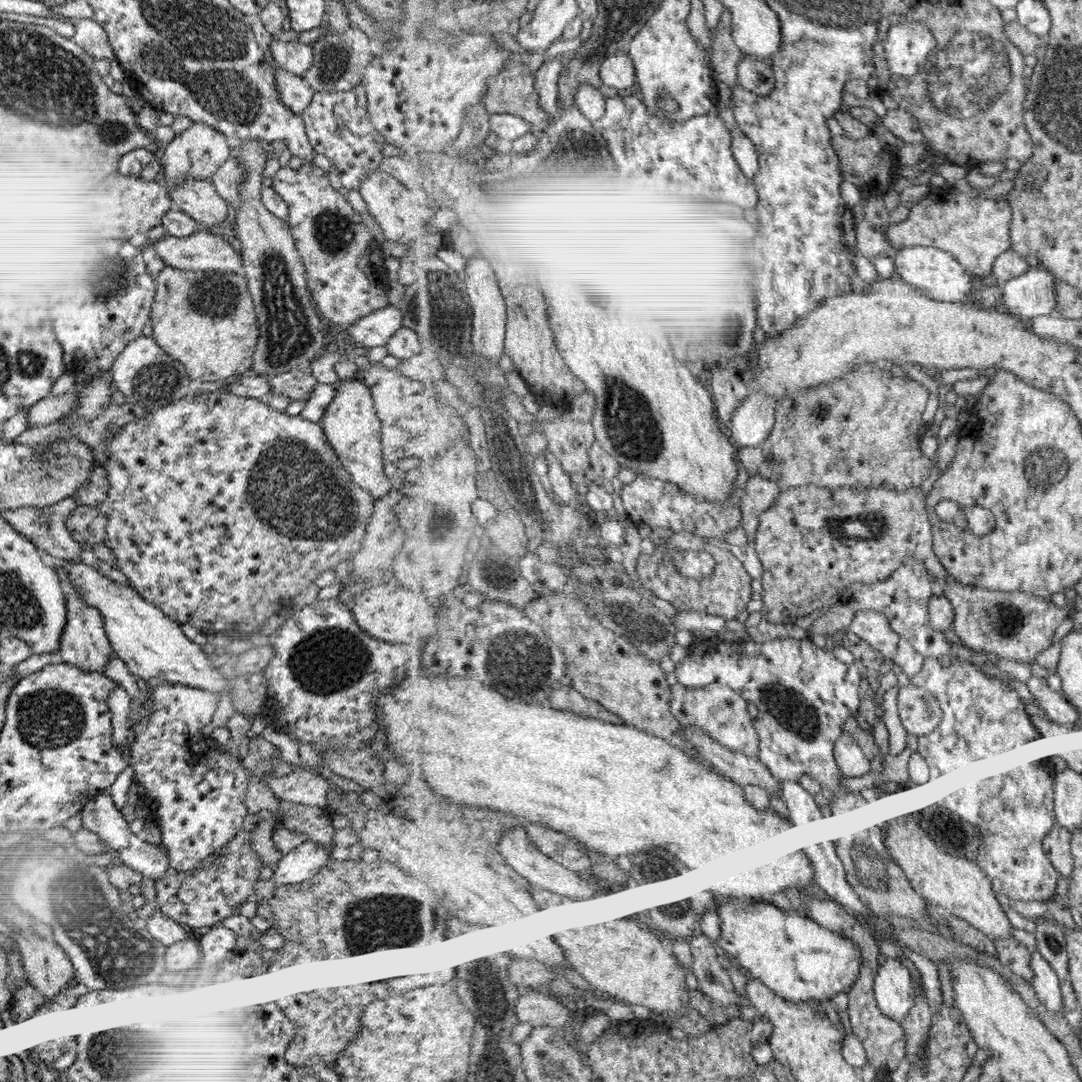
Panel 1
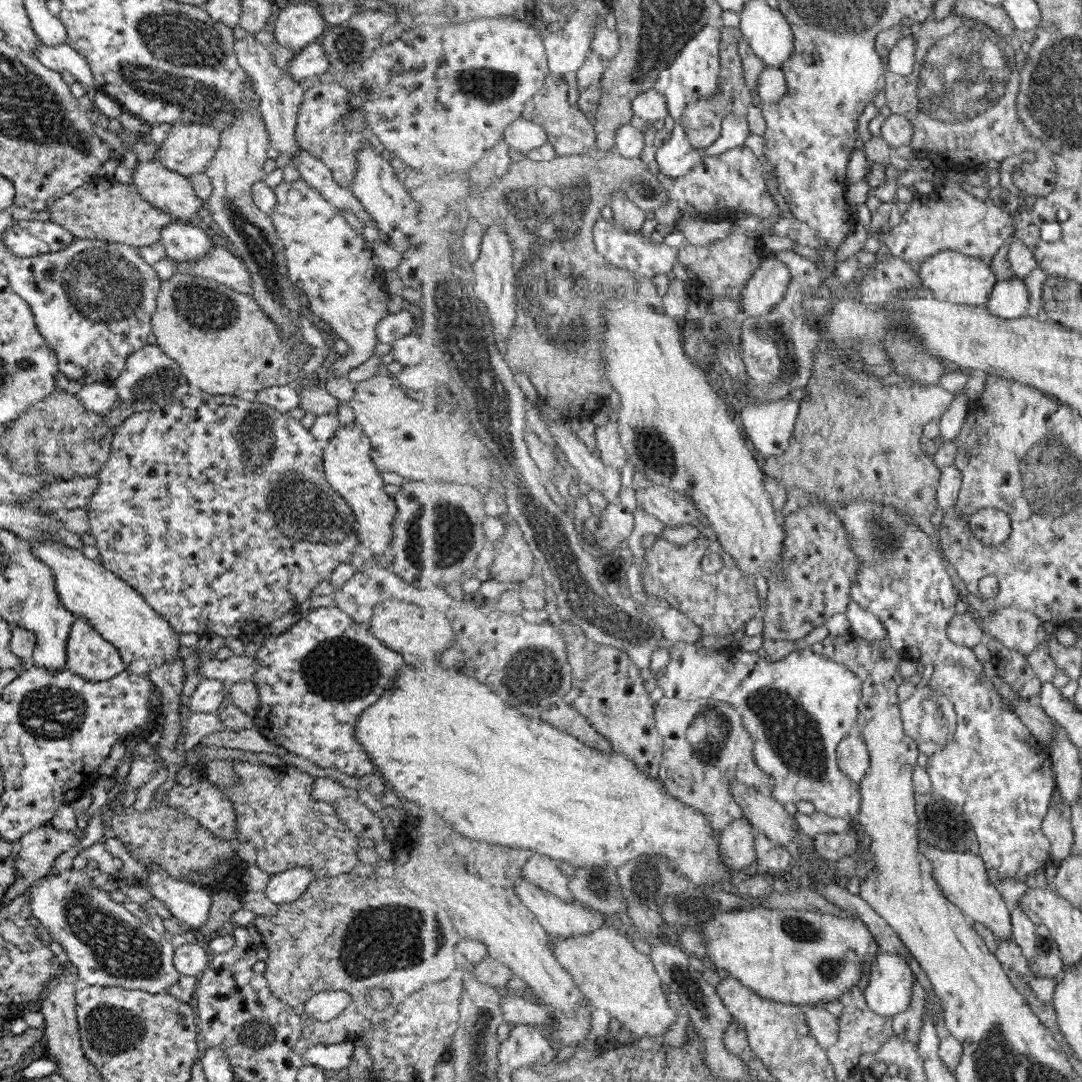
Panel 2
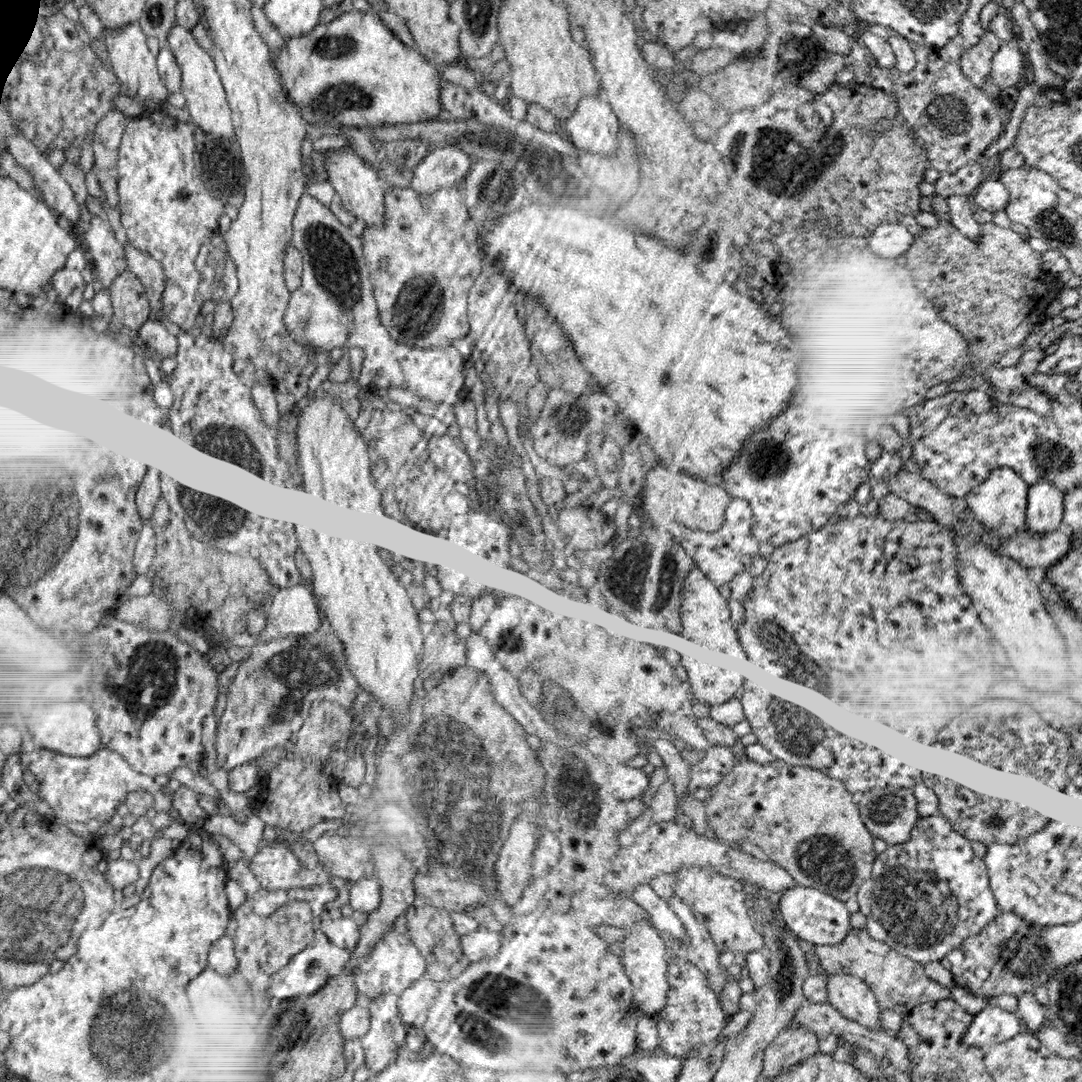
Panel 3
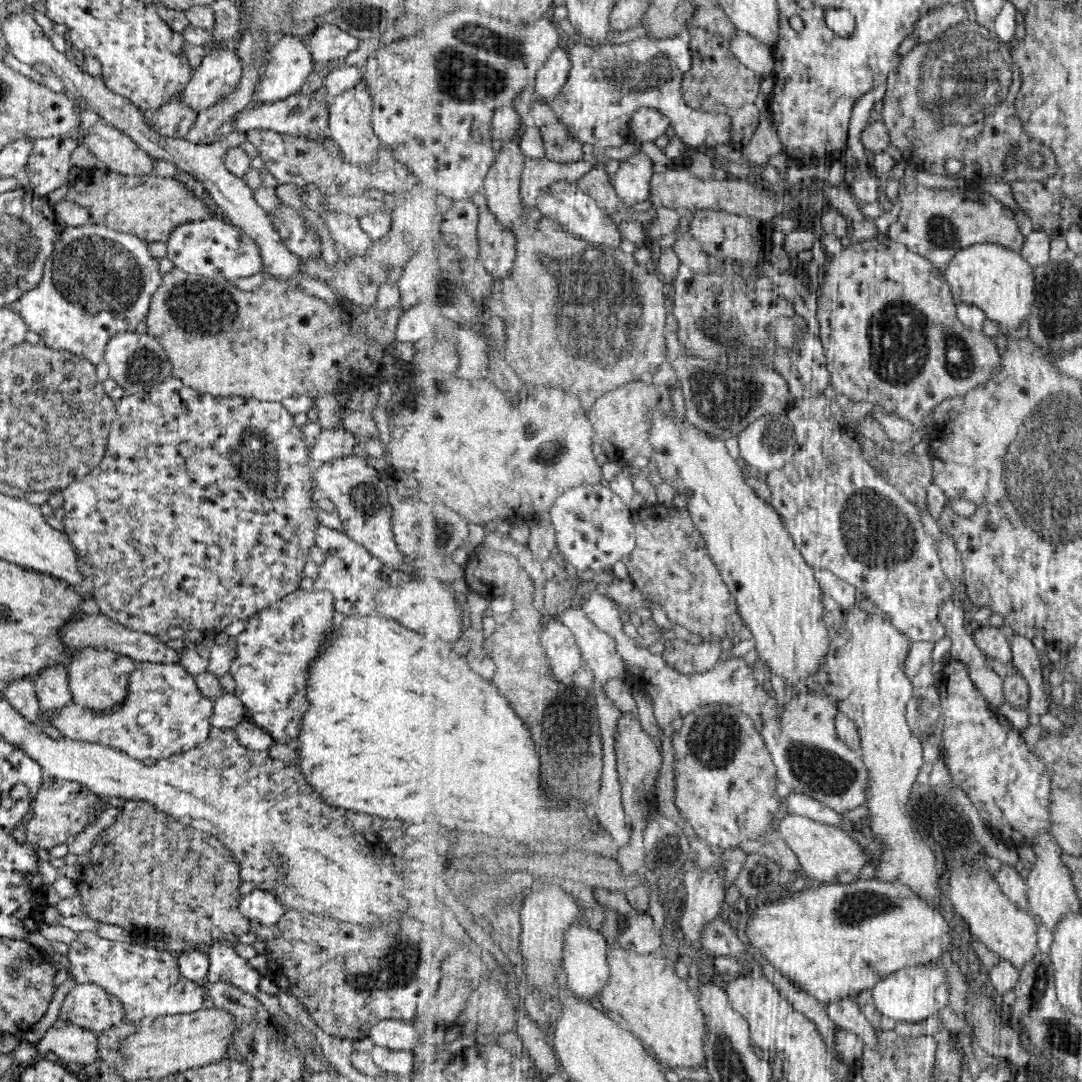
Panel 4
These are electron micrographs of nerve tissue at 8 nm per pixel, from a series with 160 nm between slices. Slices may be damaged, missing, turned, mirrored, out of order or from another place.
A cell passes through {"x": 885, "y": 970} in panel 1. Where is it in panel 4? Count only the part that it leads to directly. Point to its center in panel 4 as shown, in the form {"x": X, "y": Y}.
{"x": 917, "y": 993}

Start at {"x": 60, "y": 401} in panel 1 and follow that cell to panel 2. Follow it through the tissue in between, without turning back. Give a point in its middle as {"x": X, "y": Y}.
{"x": 98, "y": 398}

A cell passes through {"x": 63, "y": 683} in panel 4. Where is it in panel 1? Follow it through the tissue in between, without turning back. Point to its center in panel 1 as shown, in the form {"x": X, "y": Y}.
{"x": 1, "y": 571}

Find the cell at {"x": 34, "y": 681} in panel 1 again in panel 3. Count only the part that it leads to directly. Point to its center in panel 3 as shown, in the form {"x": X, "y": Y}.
{"x": 959, "y": 452}

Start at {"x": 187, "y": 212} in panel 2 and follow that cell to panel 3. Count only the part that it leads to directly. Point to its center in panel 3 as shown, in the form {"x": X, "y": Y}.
{"x": 850, "y": 995}

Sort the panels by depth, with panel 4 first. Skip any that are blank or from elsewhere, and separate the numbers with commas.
4, 3, 2, 1

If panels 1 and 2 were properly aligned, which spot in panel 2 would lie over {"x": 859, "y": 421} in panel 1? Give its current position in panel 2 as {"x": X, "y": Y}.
{"x": 872, "y": 426}

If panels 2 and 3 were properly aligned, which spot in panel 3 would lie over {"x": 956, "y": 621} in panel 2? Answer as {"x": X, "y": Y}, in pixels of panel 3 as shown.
{"x": 172, "y": 358}

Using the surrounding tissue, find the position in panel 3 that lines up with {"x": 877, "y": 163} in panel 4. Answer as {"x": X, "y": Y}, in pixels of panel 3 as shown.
{"x": 133, "y": 850}

